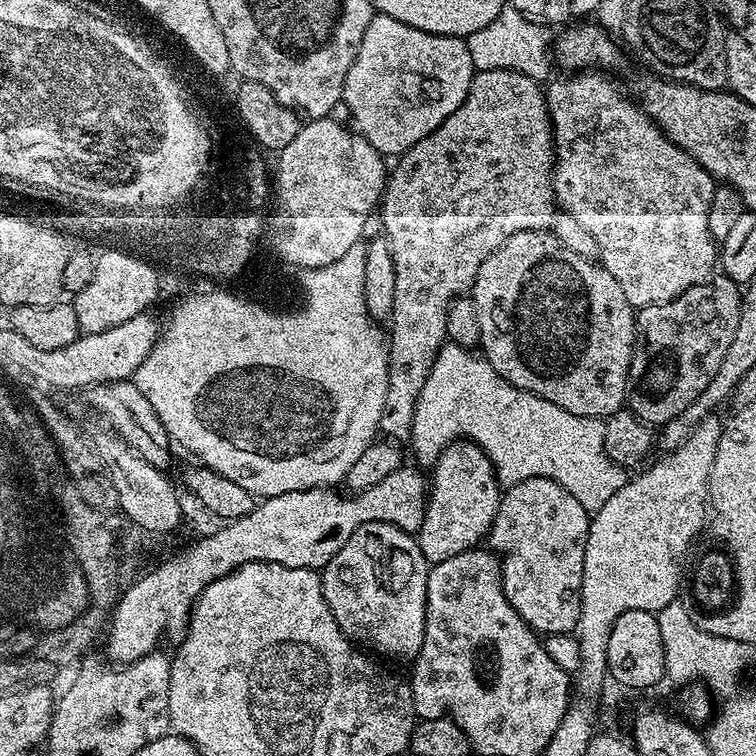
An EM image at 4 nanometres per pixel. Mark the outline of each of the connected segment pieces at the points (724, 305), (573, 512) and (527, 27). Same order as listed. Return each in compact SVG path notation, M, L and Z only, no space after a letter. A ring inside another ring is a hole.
M716 274L670 302L639 309L636 312L636 345L628 375L627 411L649 426L662 426L670 422L670 418L682 414L682 410L706 390L710 378L718 374L718 366L722 366L722 358L726 358L726 350L730 350L730 342L734 342L738 330L741 299L741 285L734 283L729 276Z
M526 478L500 497L498 514L486 540L500 561L502 586L510 606L537 634L575 629L589 519L582 502L550 478Z
M505 6L490 26L482 26L482 30L474 30L474 34L466 37L475 71L510 70L526 74L537 82L543 81L548 72L548 60L550 64L550 36L548 40L543 31L547 32L537 21L528 19L517 8Z

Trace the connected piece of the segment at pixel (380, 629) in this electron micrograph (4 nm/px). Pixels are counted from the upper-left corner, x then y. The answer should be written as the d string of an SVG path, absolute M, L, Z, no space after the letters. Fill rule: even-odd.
M363 523L354 530L354 534L346 540L342 549L338 550L321 571L321 584L335 621L350 640L390 656L414 658L420 652L424 641L426 582L429 567L420 550L419 541L411 533L402 531L395 524Z

